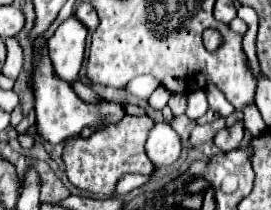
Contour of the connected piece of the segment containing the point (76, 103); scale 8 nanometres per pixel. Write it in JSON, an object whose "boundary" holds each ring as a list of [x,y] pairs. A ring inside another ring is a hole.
{"boundary":[[[44,43],[42,51],[40,51],[40,59],[36,61],[36,65],[32,65],[30,75],[28,75],[28,89],[34,95],[34,111],[36,111],[36,129],[38,133],[52,145],[64,143],[66,139],[70,139],[72,135],[80,135],[84,127],[90,127],[94,131],[98,129],[106,129],[114,123],[118,123],[120,119],[126,117],[124,111],[124,103],[112,101],[112,99],[100,99],[98,103],[86,103],[82,101],[70,83],[66,83],[64,79],[60,79],[52,67],[52,61],[48,57],[48,45]]]}

